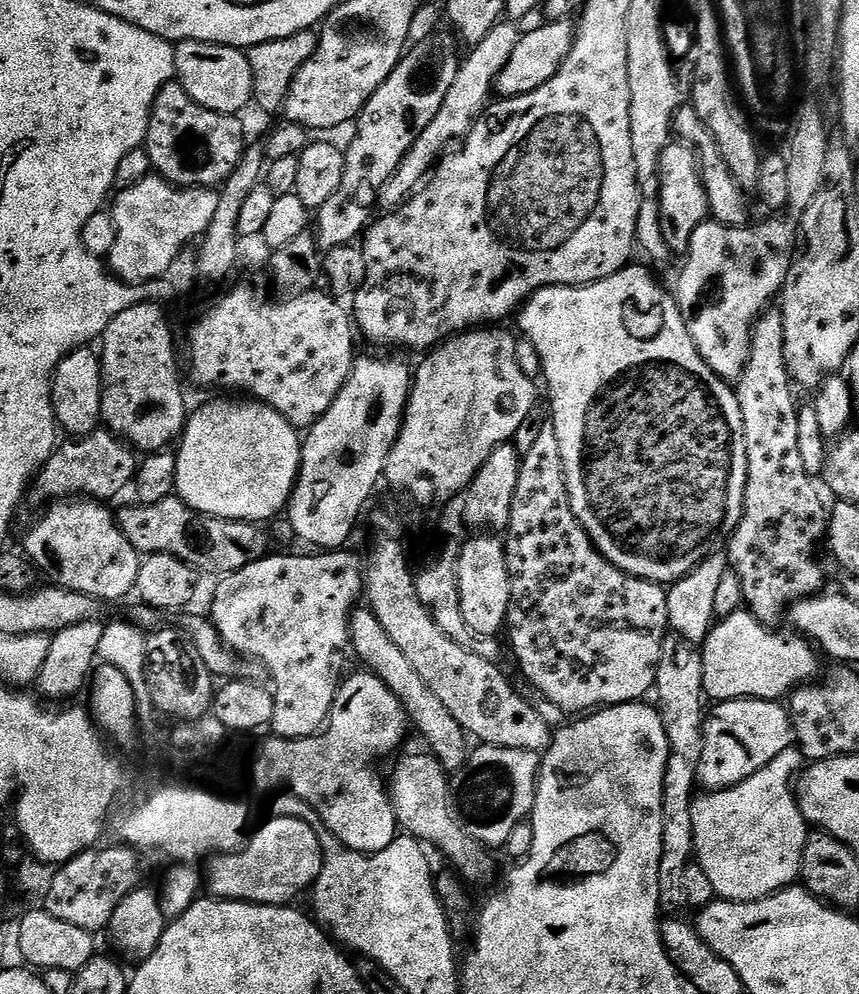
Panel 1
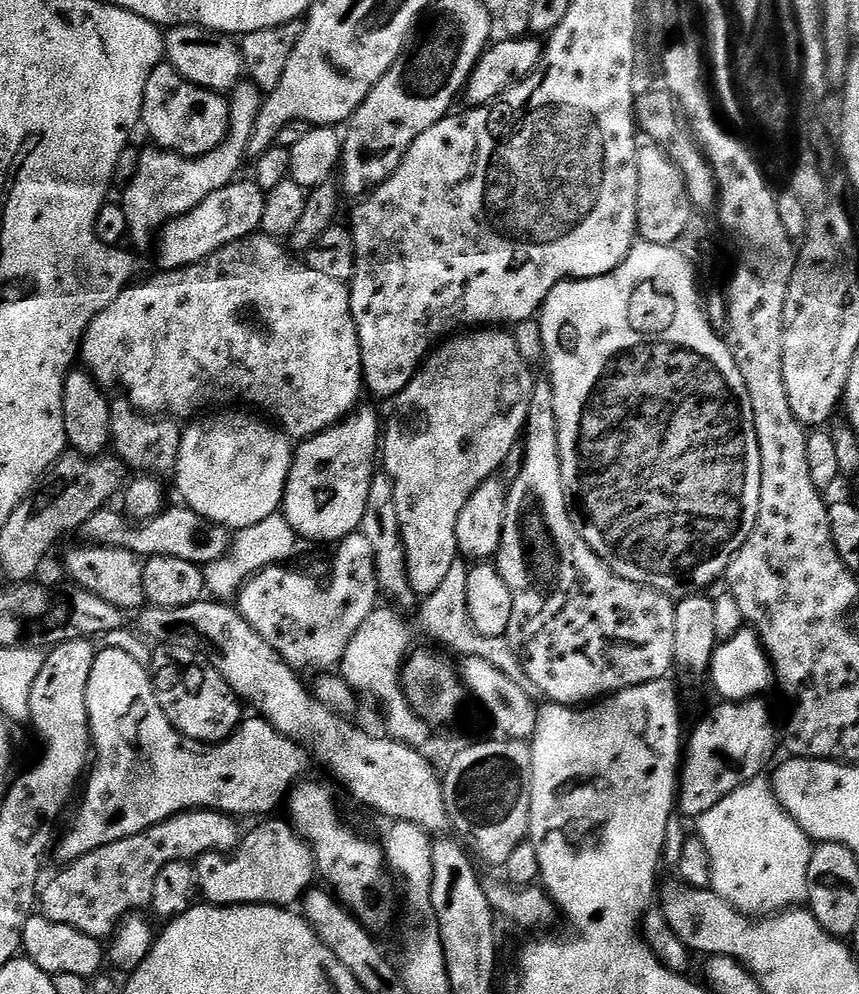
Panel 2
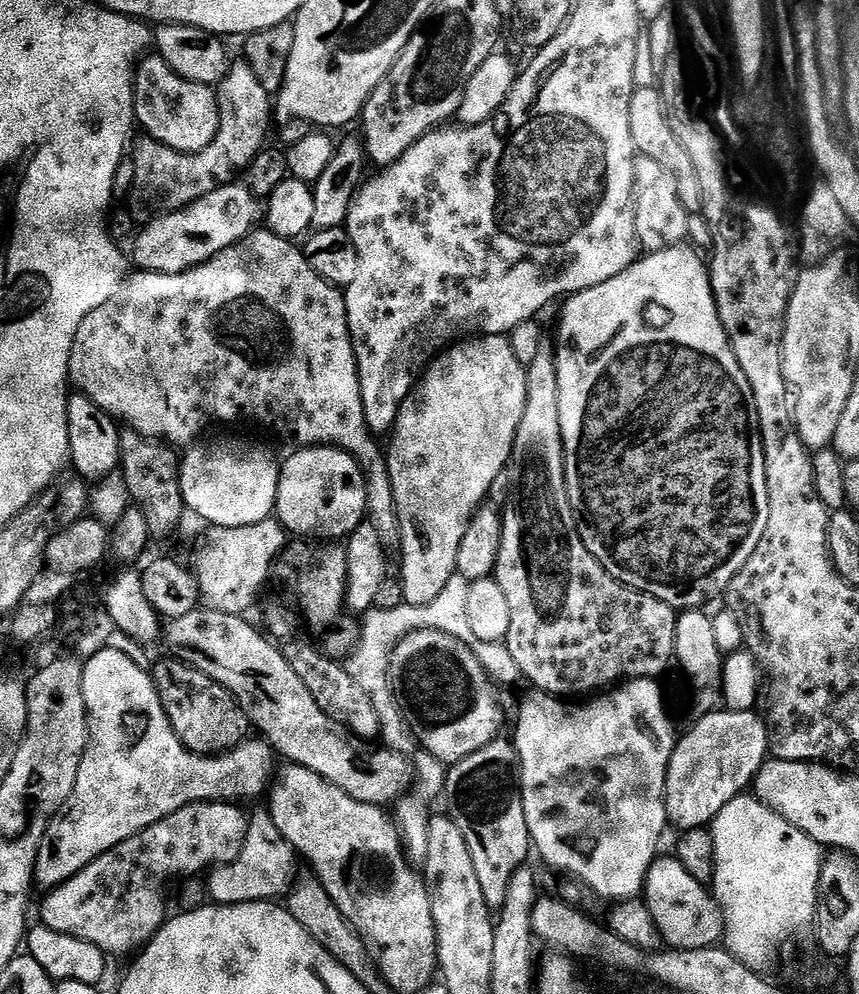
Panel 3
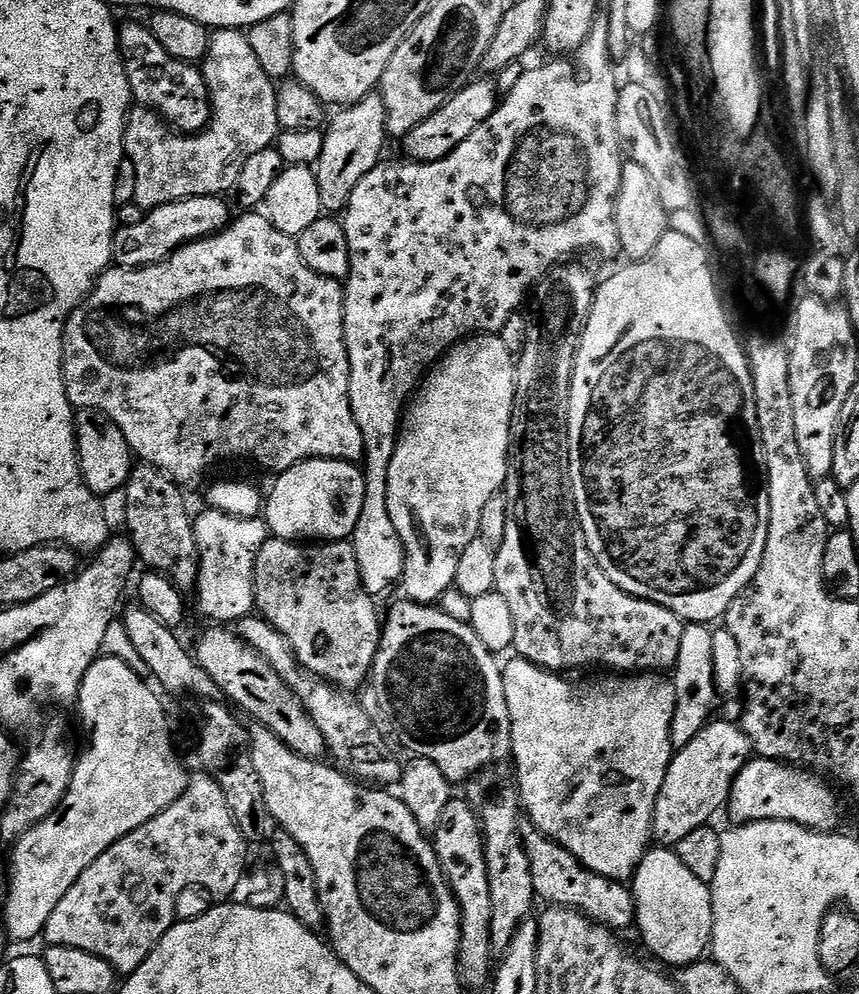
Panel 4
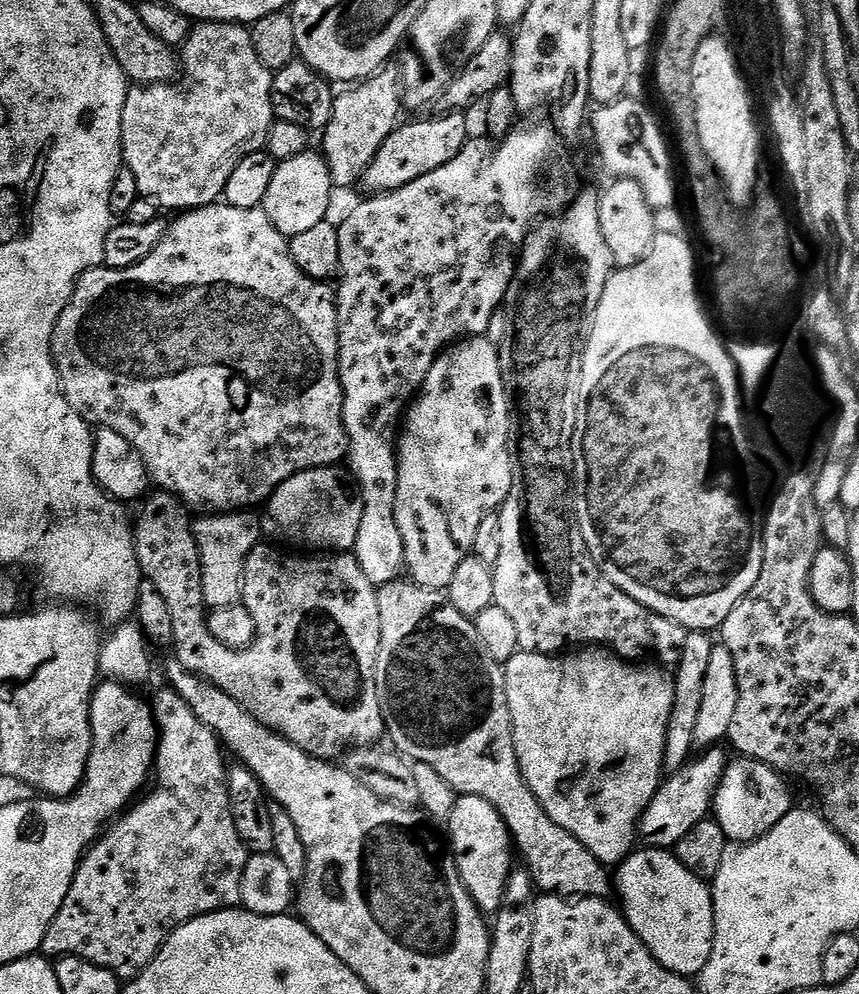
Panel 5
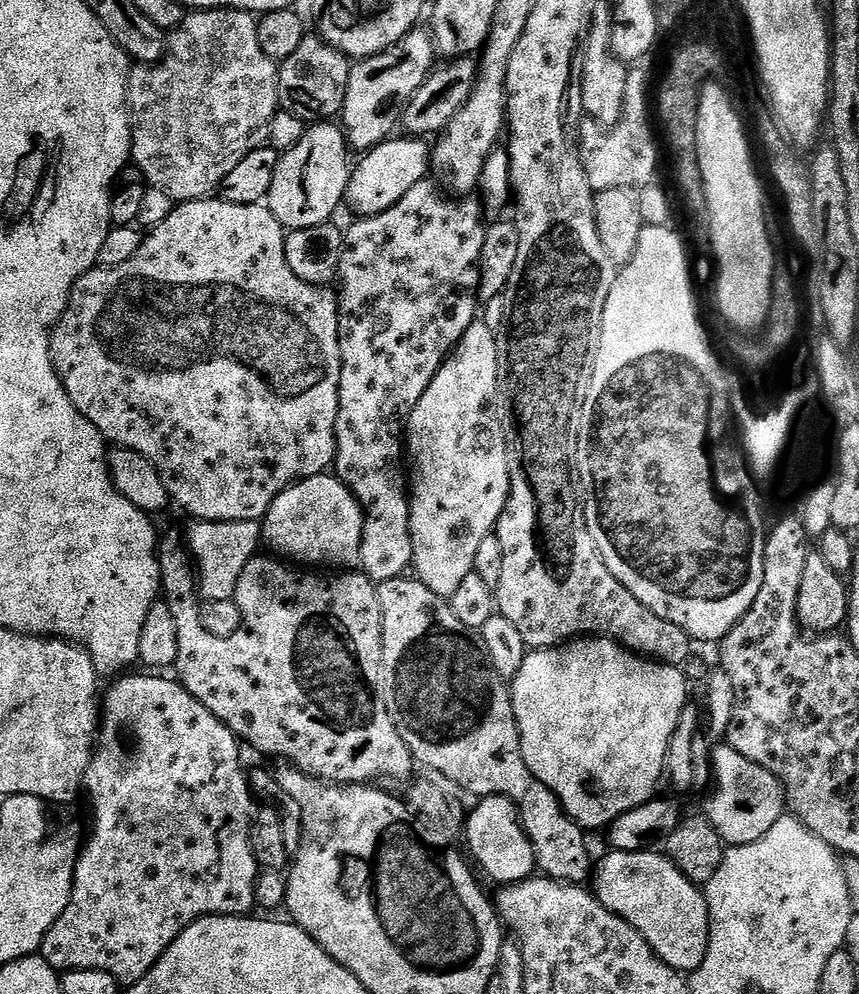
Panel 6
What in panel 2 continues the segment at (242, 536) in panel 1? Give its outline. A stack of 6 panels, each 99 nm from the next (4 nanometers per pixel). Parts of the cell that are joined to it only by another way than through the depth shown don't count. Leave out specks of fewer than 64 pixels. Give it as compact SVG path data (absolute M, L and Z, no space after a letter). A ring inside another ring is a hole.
M106 506L84 523L82 532L83 535L89 536L92 544L104 544L108 548L125 548L141 558L169 556L182 558L182 562L201 566L218 562L218 558L228 553L229 529L222 528L219 524L212 524L187 506L179 507L168 506L158 516L149 516L143 522L133 522L124 515L123 511L111 512L111 507Z

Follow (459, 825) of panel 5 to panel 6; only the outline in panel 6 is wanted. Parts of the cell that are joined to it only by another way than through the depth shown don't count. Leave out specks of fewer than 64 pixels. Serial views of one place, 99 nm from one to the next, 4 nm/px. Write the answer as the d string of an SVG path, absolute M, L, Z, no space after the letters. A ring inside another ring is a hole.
M486 796L479 801L480 804L468 816L468 852L467 855L474 861L475 867L485 872L496 886L517 884L520 880L529 879L537 871L536 856L532 853L532 843L520 824L520 817L515 805L505 796Z

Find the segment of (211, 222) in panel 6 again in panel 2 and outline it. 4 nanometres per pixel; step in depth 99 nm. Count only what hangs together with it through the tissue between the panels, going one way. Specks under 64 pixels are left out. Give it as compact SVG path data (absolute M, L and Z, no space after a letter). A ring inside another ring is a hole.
M253 234L246 236L238 241L232 241L228 245L222 246L212 256L206 257L205 260L198 261L196 264L192 264L185 268L180 268L176 271L161 271L158 276L153 280L148 280L145 284L139 284L139 282L133 283L131 286L125 288L124 293L114 301L114 303L106 309L104 313L96 317L94 322L90 322L90 326L86 330L83 340L80 341L80 350L78 353L79 359L84 360L83 367L86 369L89 376L105 390L111 390L111 388L120 387L123 395L128 401L136 408L139 408L141 412L145 414L167 414L169 417L175 418L180 422L188 422L193 418L199 417L201 414L207 413L209 410L224 410L229 406L240 406L236 404L249 404L252 409L257 413L263 414L265 417L271 418L289 437L295 438L307 438L310 436L316 436L320 432L324 432L327 428L333 428L334 425L339 424L341 420L345 420L347 416L353 415L357 411L358 405L356 403L360 400L360 392L362 393L362 373L360 371L360 343L358 342L358 334L356 333L356 323L352 317L352 294L347 283L331 280L325 278L322 274L318 274L318 270L309 268L307 263L303 259L297 258L287 247L284 248L279 239L265 236L263 234ZM383 470L377 471L372 478L366 514L358 530L369 540L370 546L374 549L374 562L381 593L385 597L389 596L393 600L391 601L393 605L401 604L404 608L410 607L412 603L415 605L418 597L410 582L406 546L402 542L402 526L398 526L398 502L394 502L392 479Z

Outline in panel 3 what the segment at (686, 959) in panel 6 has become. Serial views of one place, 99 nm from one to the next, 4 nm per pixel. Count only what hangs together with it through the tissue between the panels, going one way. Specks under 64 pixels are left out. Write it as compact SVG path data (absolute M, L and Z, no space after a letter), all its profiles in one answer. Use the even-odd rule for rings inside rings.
M661 855L653 862L644 880L642 900L648 905L656 929L660 931L661 941L669 949L698 950L721 943L724 916L720 913L720 905L716 903L713 893L699 884L694 874L690 874L690 870L686 870L675 855Z

